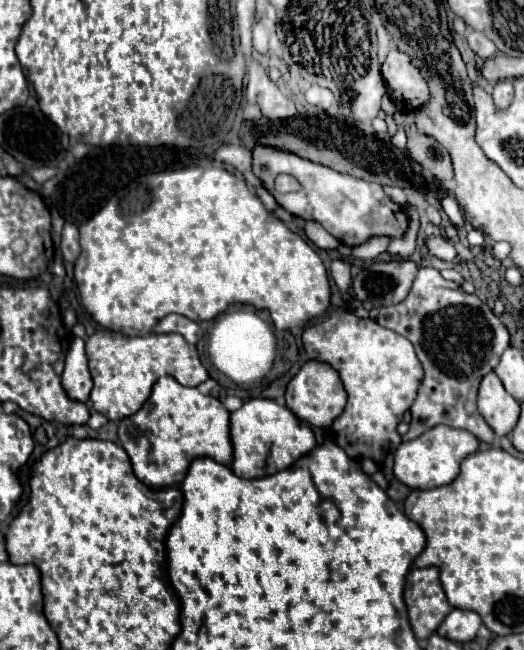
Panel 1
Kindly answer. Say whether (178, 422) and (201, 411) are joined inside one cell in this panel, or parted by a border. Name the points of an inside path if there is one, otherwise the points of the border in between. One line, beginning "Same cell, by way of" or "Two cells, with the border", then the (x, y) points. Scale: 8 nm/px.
Same cell, by way of (200, 416)

